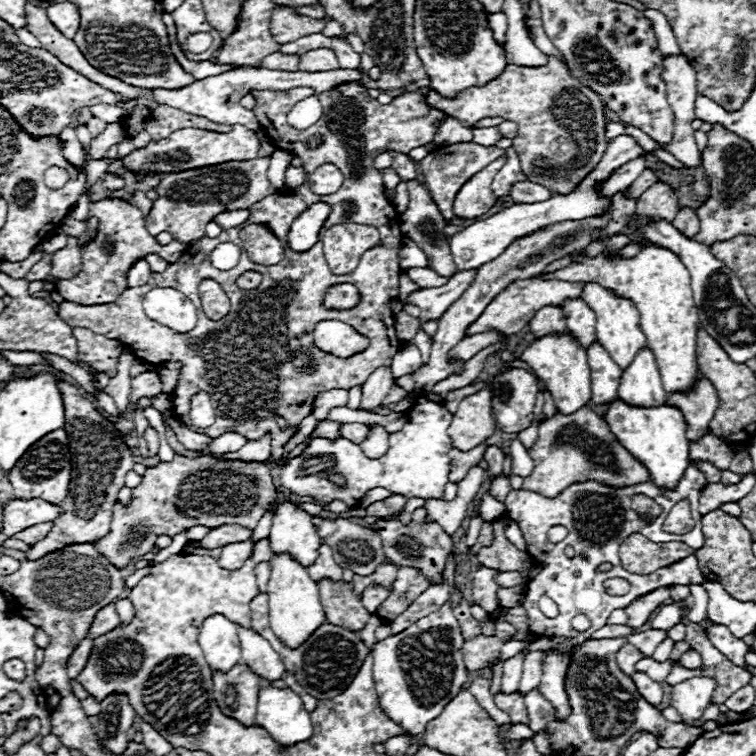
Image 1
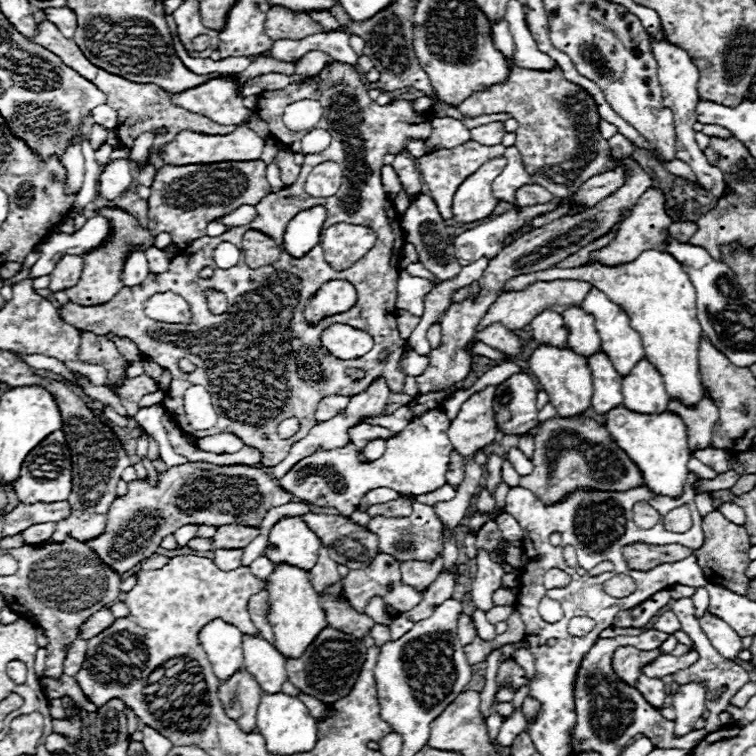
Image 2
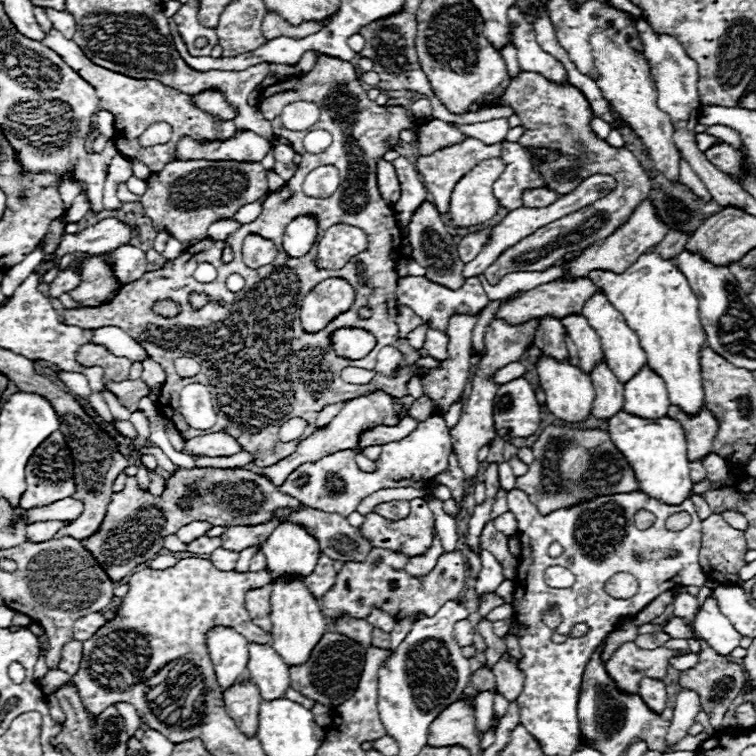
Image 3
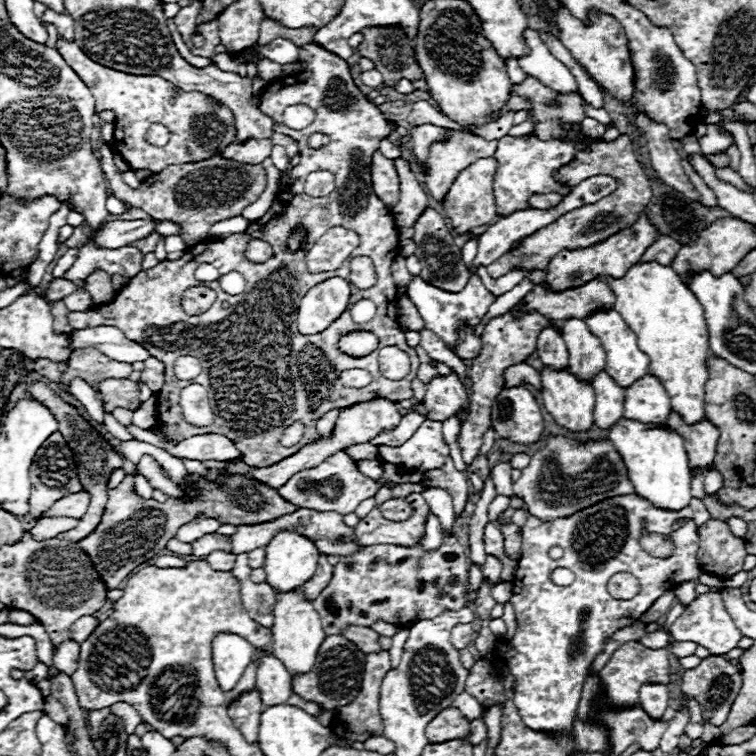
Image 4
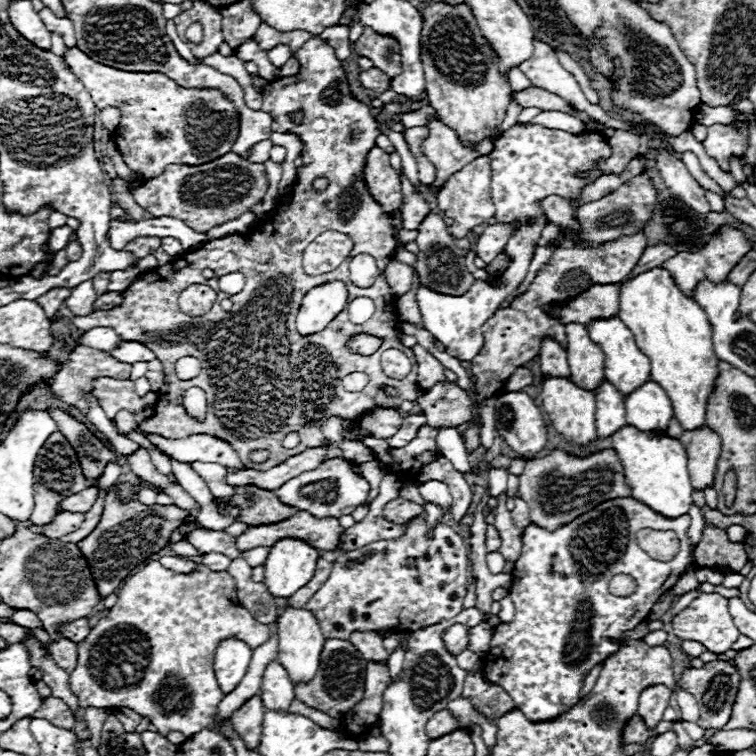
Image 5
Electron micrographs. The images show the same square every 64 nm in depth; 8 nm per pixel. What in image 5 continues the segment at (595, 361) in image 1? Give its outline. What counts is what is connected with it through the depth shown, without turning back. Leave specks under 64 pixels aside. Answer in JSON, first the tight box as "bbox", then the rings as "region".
{"bbox":[596,380,626,438],"region":[[[606,380],[596,388],[596,420],[600,438],[608,438],[626,426],[624,396]]]}

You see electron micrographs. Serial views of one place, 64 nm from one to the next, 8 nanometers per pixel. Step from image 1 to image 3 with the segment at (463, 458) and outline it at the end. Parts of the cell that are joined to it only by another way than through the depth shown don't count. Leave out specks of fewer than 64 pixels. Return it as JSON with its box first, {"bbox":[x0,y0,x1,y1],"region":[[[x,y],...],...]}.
{"bbox":[434,454,464,502],"region":[[[450,454],[450,460],[448,460],[448,468],[444,472],[440,472],[436,478],[434,478],[434,488],[436,486],[448,486],[450,492],[452,492],[452,498],[456,502],[462,502],[462,496],[464,496],[464,472],[462,468],[458,466],[458,460],[454,454]]]}

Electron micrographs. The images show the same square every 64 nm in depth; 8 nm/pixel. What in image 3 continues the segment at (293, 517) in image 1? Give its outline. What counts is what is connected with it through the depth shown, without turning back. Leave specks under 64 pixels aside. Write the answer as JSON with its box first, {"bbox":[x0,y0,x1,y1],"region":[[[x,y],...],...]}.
{"bbox":[262,524,320,582],"region":[[[282,524],[262,546],[272,582],[278,576],[310,576],[318,564],[320,548],[314,536],[296,524]]]}

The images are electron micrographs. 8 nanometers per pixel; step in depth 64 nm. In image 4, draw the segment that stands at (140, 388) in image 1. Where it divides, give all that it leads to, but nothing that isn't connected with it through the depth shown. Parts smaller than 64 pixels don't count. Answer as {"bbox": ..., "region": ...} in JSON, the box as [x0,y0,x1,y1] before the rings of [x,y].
{"bbox":[98,378,140,412],"region":[[[106,378],[106,380],[98,382],[98,388],[100,388],[100,394],[104,398],[106,412],[112,412],[114,408],[126,408],[126,410],[140,408],[138,384],[132,380]]]}

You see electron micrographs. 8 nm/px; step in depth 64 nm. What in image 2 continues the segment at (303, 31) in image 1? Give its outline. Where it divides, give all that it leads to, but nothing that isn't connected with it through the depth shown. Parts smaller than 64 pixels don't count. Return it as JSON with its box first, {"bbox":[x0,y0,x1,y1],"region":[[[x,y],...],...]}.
{"bbox":[264,8,322,40],"region":[[[270,8],[270,12],[266,14],[264,30],[272,40],[276,38],[298,40],[298,36],[310,36],[310,32],[320,32],[322,28],[308,14],[292,14],[286,12],[284,8]]]}

